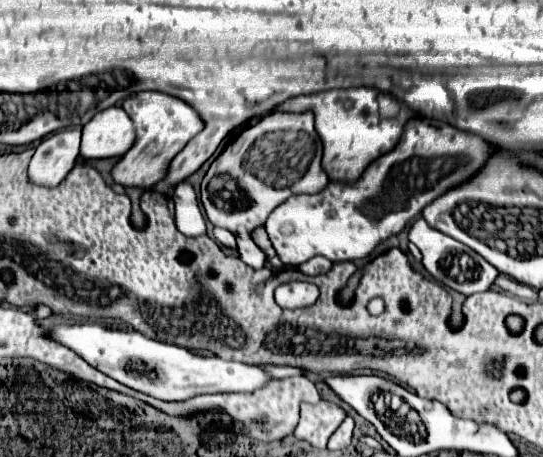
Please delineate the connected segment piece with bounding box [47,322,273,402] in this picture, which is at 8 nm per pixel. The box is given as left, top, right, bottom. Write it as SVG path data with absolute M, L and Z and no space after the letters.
M99 322L53 324L47 328L47 338L71 348L85 362L93 364L113 380L165 402L183 402L199 394L253 392L273 380L273 376L261 366L231 362L219 356L199 356L181 346L151 340L137 330L113 330Z

